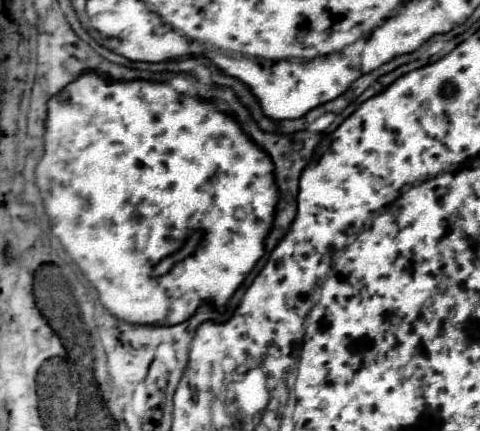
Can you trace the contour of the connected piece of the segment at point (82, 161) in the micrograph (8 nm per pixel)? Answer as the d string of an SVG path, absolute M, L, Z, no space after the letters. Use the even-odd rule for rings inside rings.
M81 71L75 81L71 81L61 93L53 95L47 101L47 117L45 117L45 153L41 161L37 163L35 169L35 183L41 191L45 213L51 223L53 235L59 239L71 261L83 271L87 281L97 289L99 299L103 307L119 321L125 321L129 325L179 325L193 317L199 309L201 303L215 305L219 313L225 311L225 305L233 297L233 293L241 287L249 271L255 267L255 263L263 257L265 253L265 237L271 233L273 219L275 219L275 209L279 203L279 187L275 183L275 165L271 161L271 155L263 151L255 141L243 133L243 129L237 125L237 121L223 113L217 107L215 99L201 99L193 97L187 99L181 93L177 93L169 83L157 83L157 81L115 81L103 73L97 71ZM183 229L197 231L205 230L205 239L201 249L177 263L167 275L163 277L153 277L155 265L167 257L173 255L183 247Z

